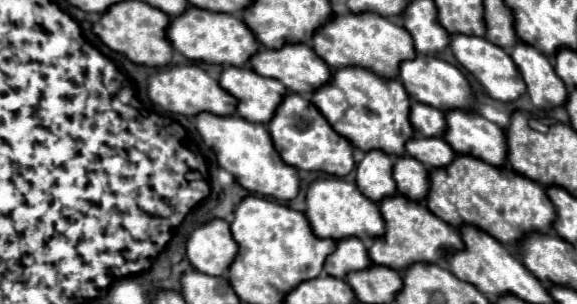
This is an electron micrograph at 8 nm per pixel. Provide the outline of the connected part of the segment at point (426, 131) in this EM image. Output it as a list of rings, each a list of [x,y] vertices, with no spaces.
[[[411,103],[409,119],[419,135],[423,135],[423,137],[441,135],[441,109],[435,109],[425,103]]]

